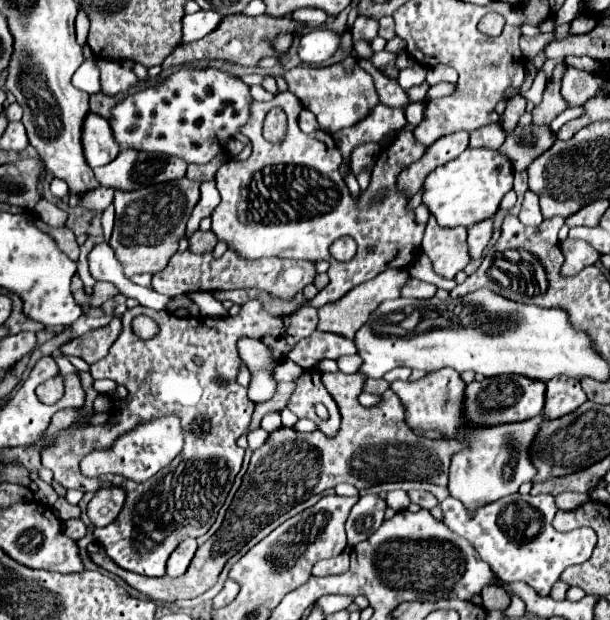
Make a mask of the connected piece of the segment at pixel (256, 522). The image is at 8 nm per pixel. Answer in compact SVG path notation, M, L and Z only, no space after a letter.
M324 373L322 383L328 387L330 395L340 407L342 413L342 431L338 431L336 437L326 437L320 431L312 433L300 433L300 431L274 431L268 435L266 443L254 451L250 459L250 467L244 475L244 481L234 495L226 519L222 527L204 543L198 547L194 561L190 563L188 571L176 579L164 575L164 577L144 577L138 573L128 573L126 569L120 569L118 565L112 565L108 561L108 555L94 553L90 555L92 561L124 579L130 587L144 593L148 599L156 601L180 601L180 599L192 599L208 591L222 573L226 561L236 555L258 531L262 531L266 525L276 521L280 515L290 511L294 505L306 501L310 495L322 493L326 489L336 487L338 483L350 483L356 489L366 489L376 483L386 481L426 481L434 485L448 485L448 467L450 459L456 451L466 449L466 443L460 443L456 439L428 439L424 435L416 435L404 421L404 405L400 405L400 399L394 395L392 389L388 389L382 395L382 403L378 407L366 409L358 403L358 396L362 393L367 376L362 373L354 375L336 373Z

